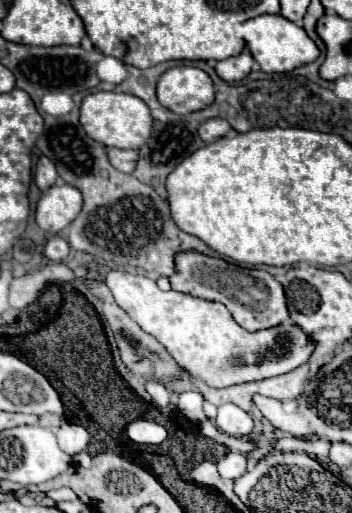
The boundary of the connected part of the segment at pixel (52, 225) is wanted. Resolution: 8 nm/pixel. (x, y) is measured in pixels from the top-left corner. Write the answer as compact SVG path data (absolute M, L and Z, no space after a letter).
M54 185L38 201L36 223L42 231L58 235L82 209L82 195L74 185Z

